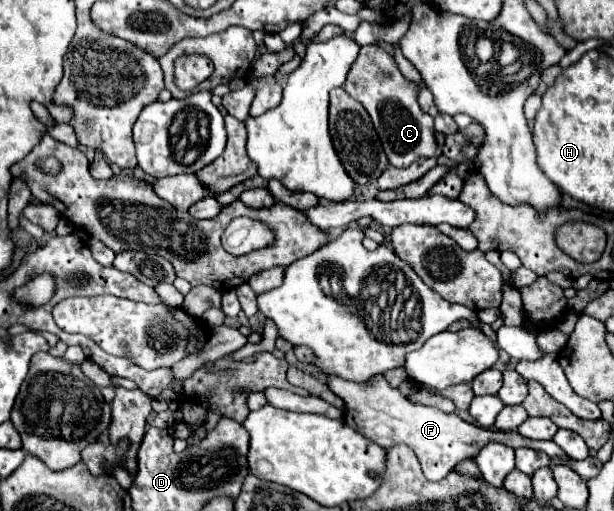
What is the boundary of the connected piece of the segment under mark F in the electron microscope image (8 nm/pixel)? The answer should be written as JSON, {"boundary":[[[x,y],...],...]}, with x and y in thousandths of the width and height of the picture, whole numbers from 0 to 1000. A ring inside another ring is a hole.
{"boundary":[[[625,732],[606,736],[603,744],[596,744],[596,751],[577,751],[577,748],[557,744],[554,736],[531,736],[531,751],[547,767],[547,775],[554,775],[564,787],[564,806],[560,806],[564,830],[590,845],[606,865],[622,869],[625,877],[635,877],[648,865],[668,873],[684,900],[691,932],[704,943],[730,932],[746,904],[772,896],[785,881],[785,873],[792,873],[795,865],[818,865],[834,877],[847,877],[847,873],[870,877],[870,881],[889,885],[896,896],[919,892],[919,885],[899,861],[879,865],[879,861],[853,857],[847,845],[814,845],[814,841],[782,838],[775,830],[756,826],[739,806],[726,810],[713,798],[674,791],[648,759],[638,759],[632,744],[625,740]]]}

